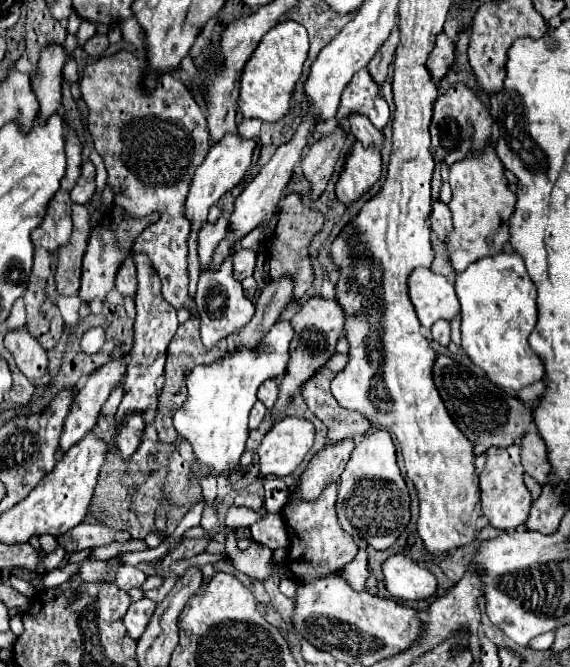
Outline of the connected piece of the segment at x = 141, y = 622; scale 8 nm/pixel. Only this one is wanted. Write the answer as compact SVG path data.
M144 597L140 601L134 601L130 605L128 613L124 615L124 625L126 625L128 635L132 639L140 639L140 635L148 627L148 621L150 621L154 609L156 609L156 603L152 599L148 599L148 597Z

